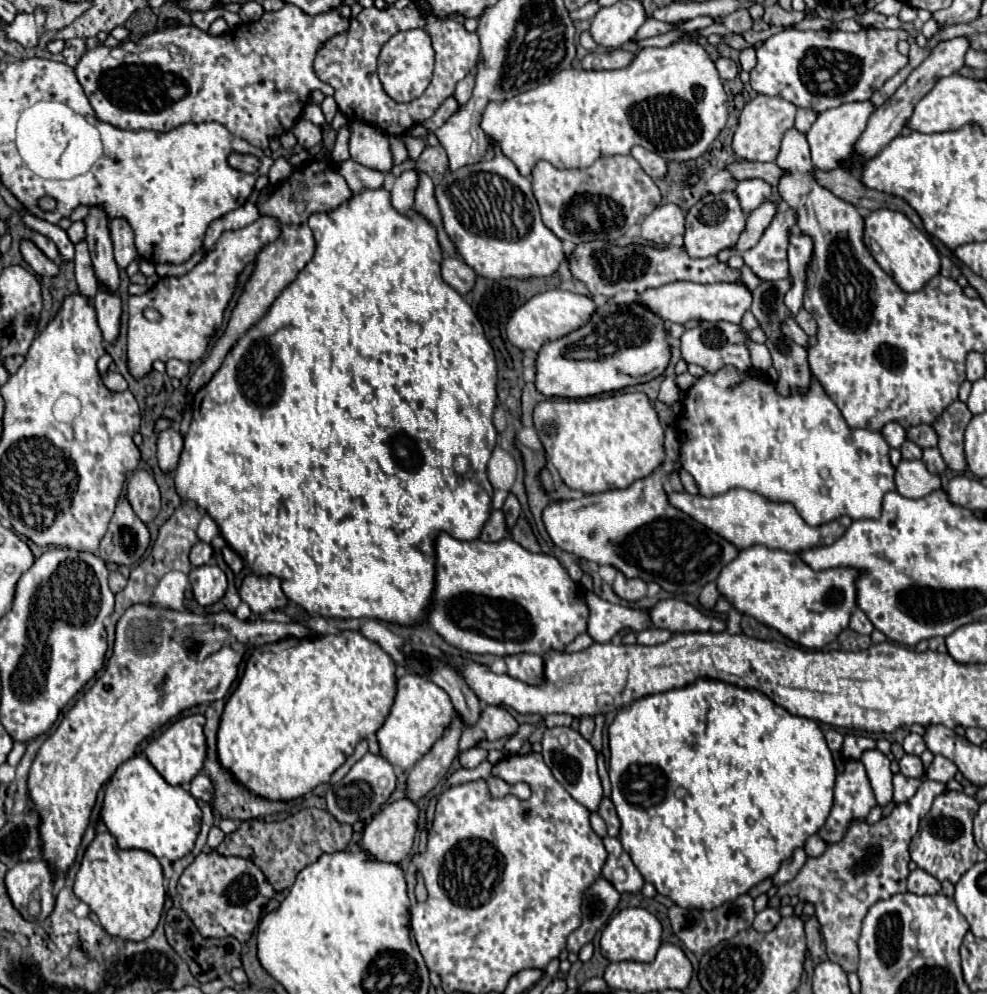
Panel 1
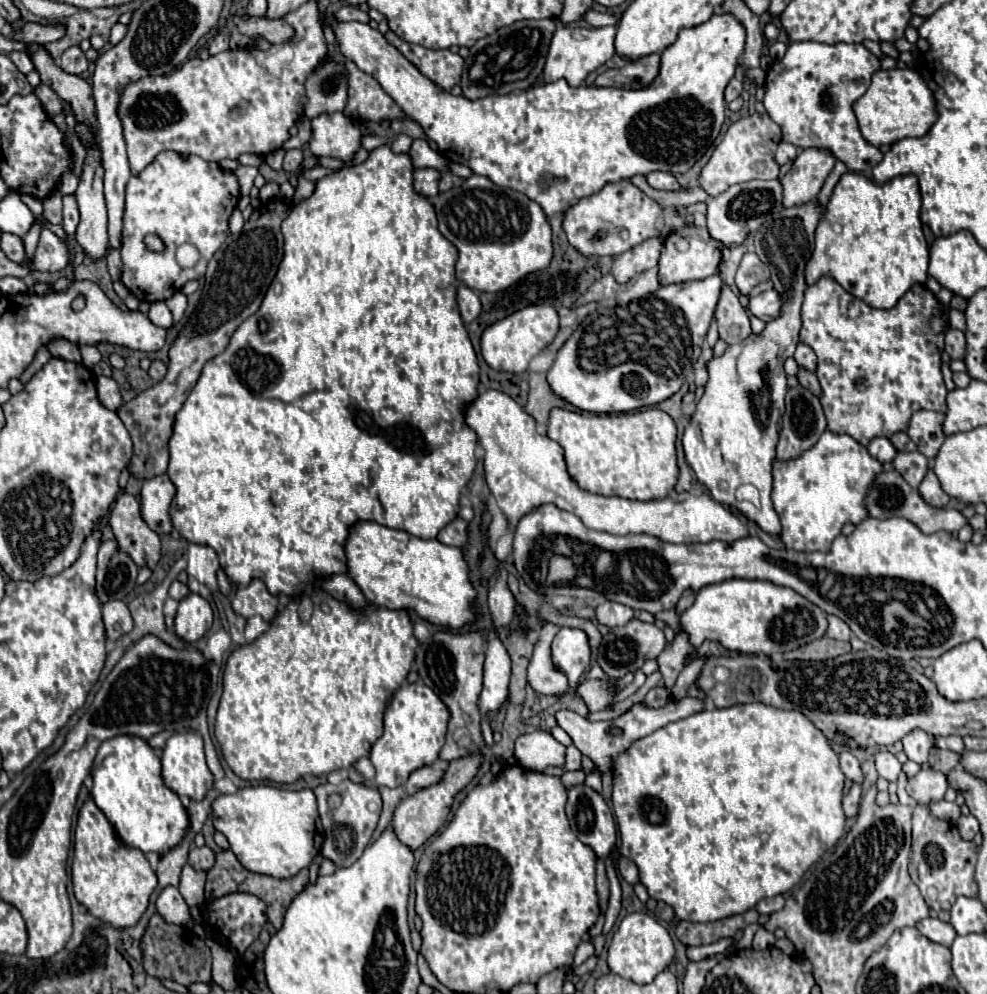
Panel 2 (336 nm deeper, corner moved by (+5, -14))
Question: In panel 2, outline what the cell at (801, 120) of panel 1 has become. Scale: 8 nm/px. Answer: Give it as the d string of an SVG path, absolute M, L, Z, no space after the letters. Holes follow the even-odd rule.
M780 142L774 160L778 162L778 166L784 166L786 162L792 162L796 158L796 154L798 154L798 148L796 146L792 146L788 142Z

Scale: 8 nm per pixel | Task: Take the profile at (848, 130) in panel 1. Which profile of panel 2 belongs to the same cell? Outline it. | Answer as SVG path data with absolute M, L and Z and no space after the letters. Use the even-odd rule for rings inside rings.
M816 148L800 150L792 168L782 176L784 206L790 208L816 200L834 164L836 158L830 154L830 150L816 150Z

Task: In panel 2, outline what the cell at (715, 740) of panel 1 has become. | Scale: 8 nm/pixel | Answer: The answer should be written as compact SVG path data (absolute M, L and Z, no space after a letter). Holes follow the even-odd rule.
M760 702L704 710L688 718L670 722L664 728L636 740L622 756L618 756L612 802L618 820L618 830L622 836L620 852L622 856L636 862L640 870L640 882L648 888L650 898L664 900L666 904L670 904L680 920L712 922L732 914L742 914L754 908L762 898L772 898L793 889L804 876L804 872L840 840L846 824L846 816L842 812L844 780L846 776L838 766L838 754L832 750L826 736L802 712L780 710Z

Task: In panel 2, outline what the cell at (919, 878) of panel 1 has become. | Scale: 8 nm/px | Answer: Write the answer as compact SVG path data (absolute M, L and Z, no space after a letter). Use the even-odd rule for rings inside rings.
M926 918L922 922L918 922L916 926L928 940L938 942L942 946L952 946L954 938L956 938L956 930L952 928L952 924L940 922L938 918Z

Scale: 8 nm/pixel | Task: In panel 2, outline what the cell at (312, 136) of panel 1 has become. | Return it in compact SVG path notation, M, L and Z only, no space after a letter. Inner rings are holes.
M288 150L284 154L282 170L284 172L296 172L296 170L300 170L300 164L302 164L302 152L300 150Z

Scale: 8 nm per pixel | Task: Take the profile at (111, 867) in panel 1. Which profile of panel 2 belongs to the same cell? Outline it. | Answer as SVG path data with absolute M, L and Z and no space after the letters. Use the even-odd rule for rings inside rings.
M88 798L78 810L74 830L74 858L72 884L80 904L84 904L96 918L110 922L114 928L134 926L148 906L148 898L156 888L156 874L150 868L142 850L128 848L104 816L104 812Z

